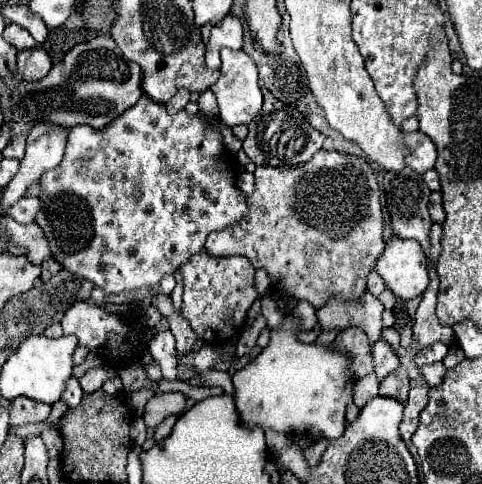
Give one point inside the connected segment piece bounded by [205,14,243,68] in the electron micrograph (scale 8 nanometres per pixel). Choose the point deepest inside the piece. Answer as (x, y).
(230, 34)

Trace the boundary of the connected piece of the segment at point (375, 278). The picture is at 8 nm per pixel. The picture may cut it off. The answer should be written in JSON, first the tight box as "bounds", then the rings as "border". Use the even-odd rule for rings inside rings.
{"bounds":[367,270,385,296],"border":[[[375,270],[369,274],[369,280],[367,280],[367,290],[369,290],[373,296],[379,296],[379,294],[385,290],[383,280],[379,278],[379,274],[377,274]]]}

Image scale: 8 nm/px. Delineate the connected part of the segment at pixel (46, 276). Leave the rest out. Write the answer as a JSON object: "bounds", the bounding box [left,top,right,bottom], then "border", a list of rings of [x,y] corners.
{"bounds":[41,258,61,282],"border":[[[47,258],[47,260],[41,264],[41,268],[43,268],[43,272],[41,272],[41,282],[51,280],[51,278],[61,270],[61,266],[59,266],[53,258]]]}

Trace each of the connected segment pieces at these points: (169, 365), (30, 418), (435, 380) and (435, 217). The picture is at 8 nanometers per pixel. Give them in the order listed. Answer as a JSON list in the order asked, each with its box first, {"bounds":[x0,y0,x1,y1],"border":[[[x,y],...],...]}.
[{"bounds":[149,332,177,378],"border":[[[159,332],[151,342],[149,342],[149,352],[153,360],[161,366],[163,378],[177,378],[177,358],[175,358],[175,338],[173,334]]]},{"bounds":[11,398,51,426],"border":[[[15,398],[11,402],[11,426],[43,422],[51,412],[49,404],[35,402],[31,398]]]},{"bounds":[421,362,447,388],"border":[[[437,362],[437,364],[423,366],[423,368],[421,368],[421,374],[423,374],[423,378],[427,380],[429,388],[435,388],[435,386],[439,386],[439,384],[443,382],[443,376],[445,376],[445,372],[447,372],[447,368],[443,366],[443,362]]]},{"bounds":[429,192,445,224],"border":[[[433,192],[433,194],[431,194],[431,198],[429,198],[429,214],[431,214],[431,220],[433,220],[435,224],[443,224],[443,222],[445,222],[441,192]]]}]

